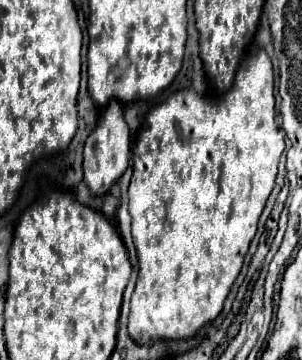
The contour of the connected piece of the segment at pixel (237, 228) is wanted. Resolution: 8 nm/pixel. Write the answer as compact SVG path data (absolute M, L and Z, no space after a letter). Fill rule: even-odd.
M258 50L250 56L246 56L236 72L236 80L232 88L224 94L224 98L206 98L196 94L192 88L185 88L171 95L166 101L151 109L146 116L136 146L132 150L132 180L128 186L128 206L132 214L132 238L138 252L138 282L132 294L130 302L130 320L128 320L128 334L138 344L148 344L156 340L188 340L198 334L198 330L218 318L218 314L224 308L226 296L230 294L230 288L236 280L236 276L242 270L244 256L248 252L248 246L256 234L258 218L264 210L264 204L272 192L276 174L278 174L278 162L284 152L284 132L276 124L276 106L274 106L274 76L272 76L272 62L264 50Z

